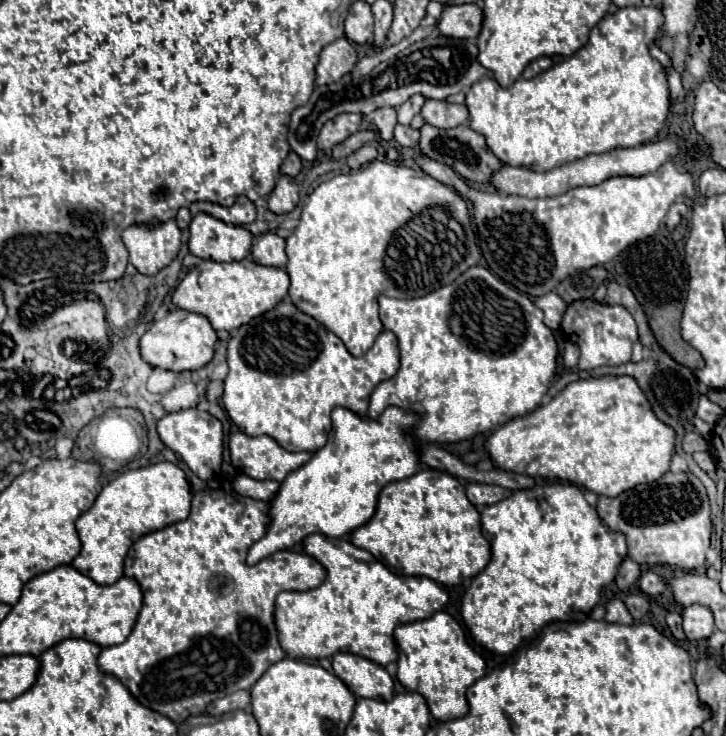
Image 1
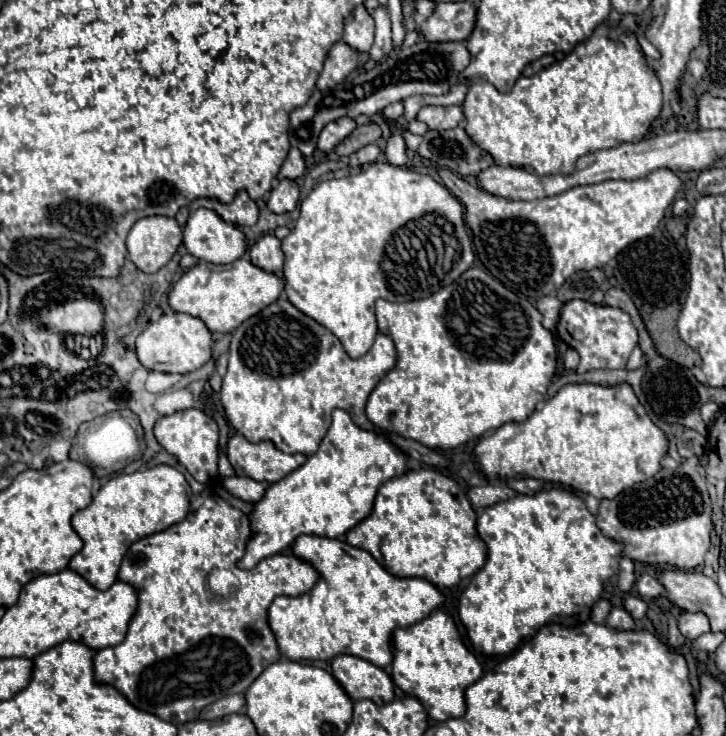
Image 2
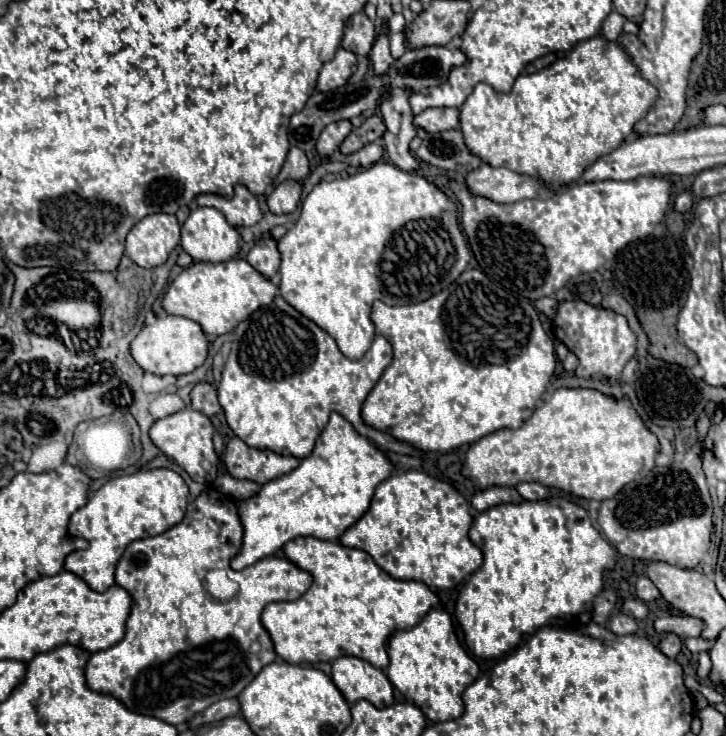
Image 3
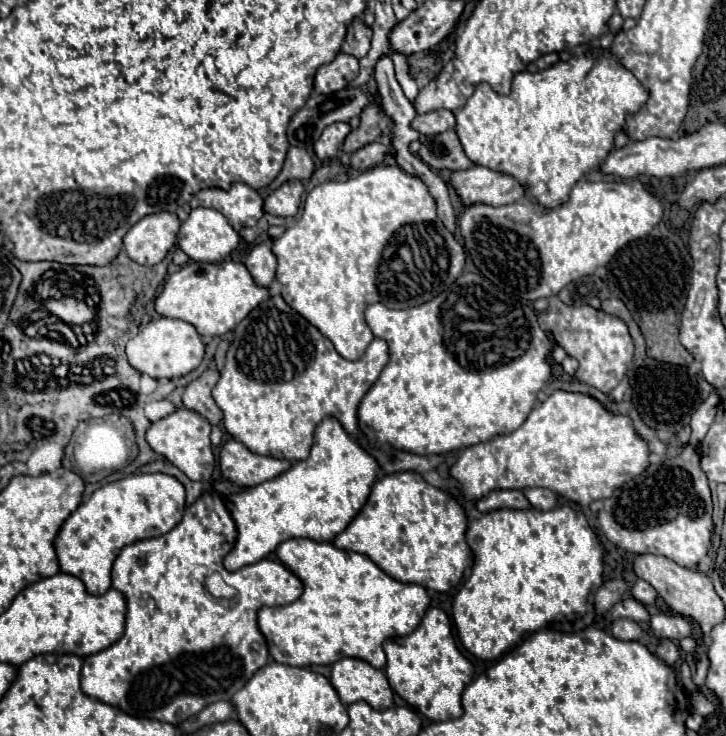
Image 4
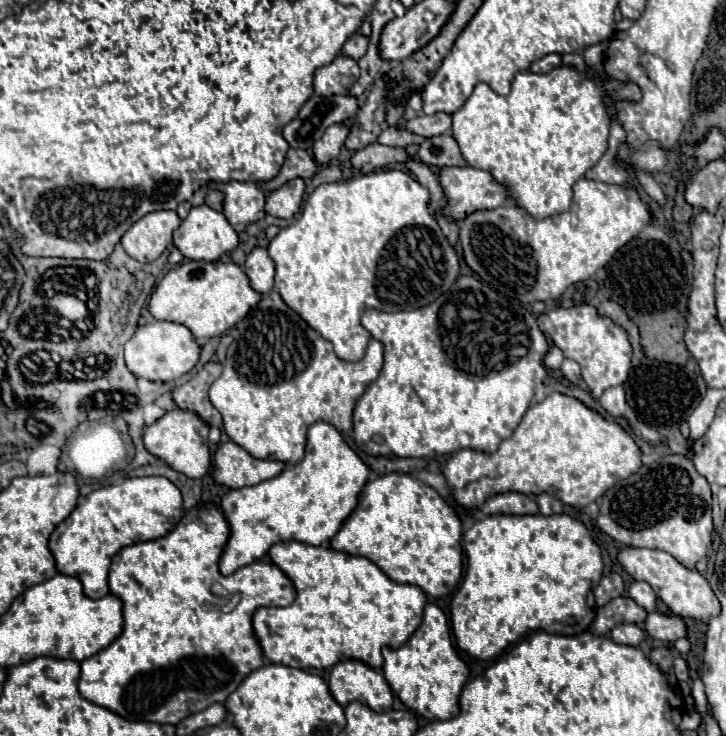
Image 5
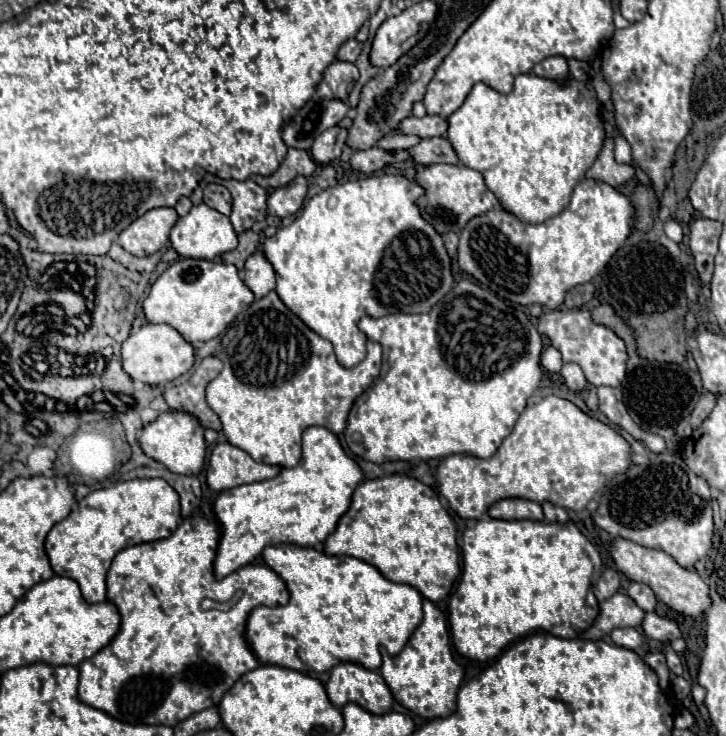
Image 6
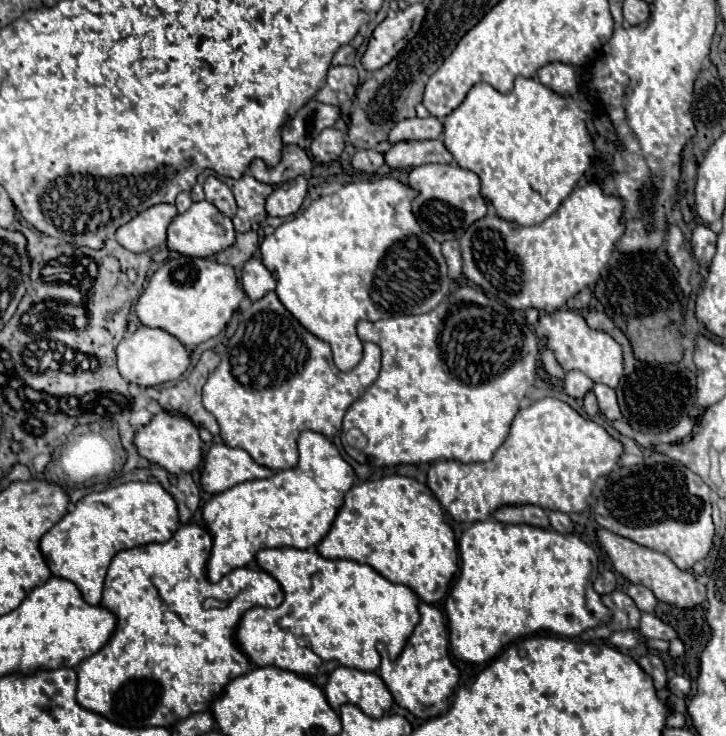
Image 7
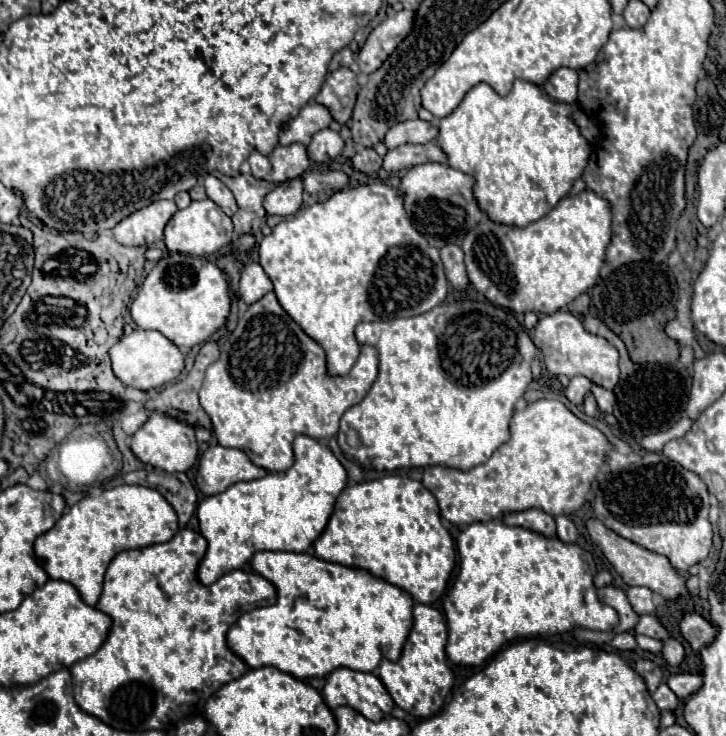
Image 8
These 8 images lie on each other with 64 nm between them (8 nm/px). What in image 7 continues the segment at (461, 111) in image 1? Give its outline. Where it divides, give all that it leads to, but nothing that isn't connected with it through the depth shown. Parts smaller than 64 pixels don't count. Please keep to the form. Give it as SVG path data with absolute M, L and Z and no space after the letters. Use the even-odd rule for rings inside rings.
M408 118L398 122L392 130L390 130L390 142L402 142L402 140L434 140L440 138L444 132L444 124L434 118Z

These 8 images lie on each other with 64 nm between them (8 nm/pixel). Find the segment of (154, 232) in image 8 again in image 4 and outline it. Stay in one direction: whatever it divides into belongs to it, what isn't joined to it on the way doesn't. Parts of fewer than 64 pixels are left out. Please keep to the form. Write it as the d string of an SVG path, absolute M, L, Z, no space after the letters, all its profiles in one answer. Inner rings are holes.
M172 212L144 216L124 236L124 250L134 262L154 266L164 260L168 250L176 244L178 230L180 220Z

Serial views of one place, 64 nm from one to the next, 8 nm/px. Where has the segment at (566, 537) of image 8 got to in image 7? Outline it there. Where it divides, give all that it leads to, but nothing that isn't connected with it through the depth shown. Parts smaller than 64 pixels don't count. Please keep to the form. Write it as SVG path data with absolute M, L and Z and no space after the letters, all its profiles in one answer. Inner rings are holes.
M548 512L548 518L550 520L550 526L556 532L572 532L574 530L570 516L564 512Z

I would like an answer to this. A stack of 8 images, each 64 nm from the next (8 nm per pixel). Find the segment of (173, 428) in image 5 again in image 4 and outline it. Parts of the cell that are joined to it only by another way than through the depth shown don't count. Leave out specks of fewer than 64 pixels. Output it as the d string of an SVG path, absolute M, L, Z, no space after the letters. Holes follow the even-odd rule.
M180 408L180 410L172 412L170 416L154 422L146 432L146 440L154 448L154 452L166 456L190 480L210 482L214 466L216 466L212 444L210 444L210 430L212 430L212 426L208 424L208 420L204 420L204 416L200 416L198 412L192 412L188 408Z

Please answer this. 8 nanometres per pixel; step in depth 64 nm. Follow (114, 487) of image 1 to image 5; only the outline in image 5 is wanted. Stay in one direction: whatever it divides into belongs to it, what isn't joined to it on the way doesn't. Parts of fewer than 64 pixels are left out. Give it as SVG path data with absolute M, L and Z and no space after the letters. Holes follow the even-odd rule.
M166 476L126 478L122 484L98 488L80 497L74 512L52 532L50 550L56 558L56 568L60 574L78 578L88 598L102 598L110 592L108 568L112 556L124 546L156 540L172 532L182 514L182 494Z

